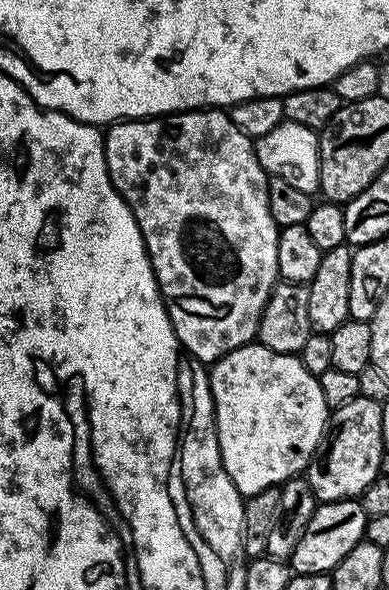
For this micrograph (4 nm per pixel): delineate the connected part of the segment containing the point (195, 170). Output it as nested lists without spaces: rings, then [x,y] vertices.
[[[220,108],[181,110],[179,114],[161,114],[159,118],[121,120],[111,123],[103,131],[103,136],[106,168],[110,172],[110,180],[116,191],[122,196],[124,203],[130,208],[130,212],[142,232],[142,240],[145,248],[148,249],[148,258],[152,261],[152,271],[156,277],[160,295],[164,297],[164,307],[170,316],[172,327],[178,336],[181,347],[197,363],[211,364],[222,356],[249,345],[256,338],[256,333],[260,327],[260,317],[266,308],[266,300],[280,278],[278,272],[278,236],[281,232],[281,227],[277,226],[274,216],[270,216],[270,200],[266,200],[266,188],[270,176],[262,168],[262,164],[258,164],[253,139],[248,138],[242,132],[238,132],[234,120],[230,120],[228,113]]]

